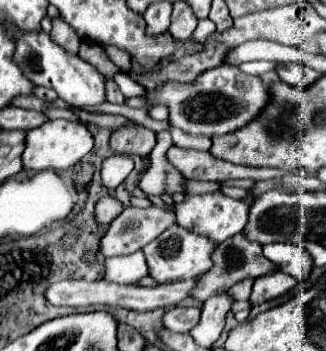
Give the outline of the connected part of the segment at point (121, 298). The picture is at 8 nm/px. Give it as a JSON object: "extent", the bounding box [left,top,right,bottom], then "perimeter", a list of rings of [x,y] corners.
{"extent":[44,281,194,311],"perimeter":[[[60,281],[50,285],[44,291],[44,297],[50,305],[56,307],[86,307],[86,305],[110,305],[110,307],[122,307],[132,311],[154,311],[154,309],[170,309],[184,301],[188,297],[188,291],[194,287],[194,281],[176,281],[176,283],[164,283],[156,287],[134,287],[134,285],[118,285],[118,283],[106,283],[106,281]]]}

